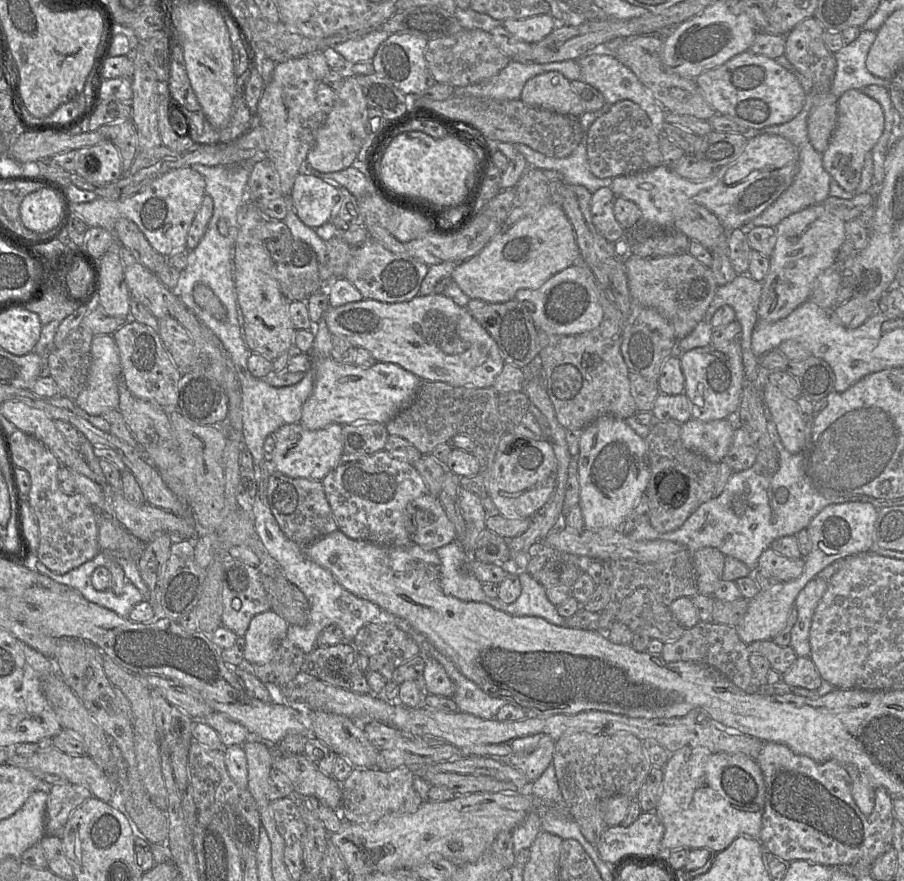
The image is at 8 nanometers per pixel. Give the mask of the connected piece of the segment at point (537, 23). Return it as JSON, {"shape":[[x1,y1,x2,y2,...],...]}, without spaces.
{"shape":[[550,14,526,19,506,19,501,23,513,36,527,43,537,43,555,29,555,22]]}

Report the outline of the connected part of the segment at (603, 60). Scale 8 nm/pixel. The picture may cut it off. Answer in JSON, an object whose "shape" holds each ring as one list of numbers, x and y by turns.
{"shape":[[591,55,576,60,580,69,580,81,598,90,605,98,607,105,621,100,630,100,646,112,657,134,662,134,665,124,665,109,654,98,636,75,624,66,613,55]]}

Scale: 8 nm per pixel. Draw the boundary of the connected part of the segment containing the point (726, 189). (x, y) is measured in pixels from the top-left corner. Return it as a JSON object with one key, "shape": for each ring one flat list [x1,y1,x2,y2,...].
{"shape":[[758,134,747,140,741,155,733,162,715,170,706,180,692,181,679,176,664,165,636,174,617,176,610,188,616,197,634,202,641,210,643,222,651,222,663,227,673,227,677,218,683,216,692,204,699,204,713,213,726,231,746,229,746,225,759,216,791,185,798,169,798,150,786,138,772,134]]}

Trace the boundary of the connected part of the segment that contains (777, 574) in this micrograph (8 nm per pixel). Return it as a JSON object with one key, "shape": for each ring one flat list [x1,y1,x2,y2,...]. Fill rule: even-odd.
{"shape":[[772,548,765,550,758,560,758,568,765,570,770,576,779,579,783,583,798,578,805,566,805,559,789,559]]}

